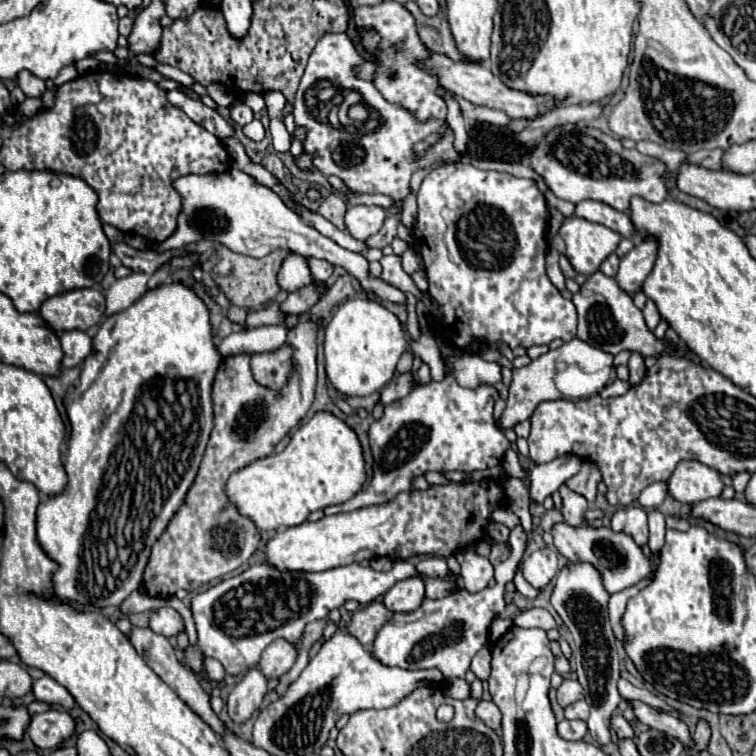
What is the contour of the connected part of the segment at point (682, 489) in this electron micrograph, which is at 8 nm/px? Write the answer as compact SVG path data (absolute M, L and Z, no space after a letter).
M681 462L669 478L669 494L685 504L697 504L701 500L721 496L725 484L717 470L701 462Z

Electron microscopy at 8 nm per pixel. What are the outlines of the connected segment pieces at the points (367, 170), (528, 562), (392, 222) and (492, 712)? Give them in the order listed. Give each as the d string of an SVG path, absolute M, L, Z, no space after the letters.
M345 32L323 34L309 58L295 96L295 124L305 126L303 148L307 154L313 154L313 166L321 174L339 176L345 186L355 192L379 192L403 200L415 170L441 158L459 160L461 156L453 150L453 134L447 128L441 142L433 146L423 160L413 160L413 144L441 130L445 122L419 124L407 110L389 104L369 80L355 78L351 68L361 62L363 58L355 52Z
M543 548L543 550L537 550L529 556L525 556L521 572L533 588L541 590L541 588L551 584L551 580L557 574L557 568L559 568L557 566L557 554L551 548Z
M399 214L397 216L387 216L381 230L377 234L373 234L371 238L367 238L369 248L383 248L383 246L391 244L393 238L397 236L397 224L399 224Z
M481 700L479 706L477 706L477 710L475 710L475 714L477 714L489 728L493 728L493 730L499 730L499 728L501 728L501 712L499 712L499 708L497 708L493 702Z

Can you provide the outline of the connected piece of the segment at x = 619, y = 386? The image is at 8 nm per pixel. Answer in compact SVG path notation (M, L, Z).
M615 378L613 382L609 382L601 392L599 392L599 396L601 398L611 398L611 396L621 396L621 394L625 394L627 390L629 390L629 382L623 382L623 380L619 380L619 378Z

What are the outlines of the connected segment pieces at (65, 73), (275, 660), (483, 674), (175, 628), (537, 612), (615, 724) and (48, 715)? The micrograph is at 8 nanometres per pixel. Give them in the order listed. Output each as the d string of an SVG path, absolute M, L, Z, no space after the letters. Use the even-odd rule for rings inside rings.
M74 65L66 66L57 75L57 78L54 78L53 80L47 80L45 83L46 83L47 89L50 89L55 85L62 85L66 82L69 82L75 79L77 76L78 76L78 72Z
M275 640L259 660L259 670L265 674L265 678L279 680L283 674L291 670L297 658L297 648L285 640Z
M483 646L471 660L471 670L475 672L477 678L481 678L481 680L489 678L489 670L491 670L489 662L491 662L491 650L489 650L489 646Z
M163 606L149 616L149 626L161 636L177 636L183 630L183 618L171 606Z
M531 608L531 610L525 610L525 612L519 612L515 618L513 618L515 626L519 628L541 628L541 630L551 630L555 628L555 620L553 616L543 610L543 608Z
M613 714L613 718L611 718L611 728L617 732L619 738L629 738L629 740L635 738L631 724L629 724L621 714Z
M49 710L33 714L27 732L37 748L57 748L75 734L75 720L65 710Z

